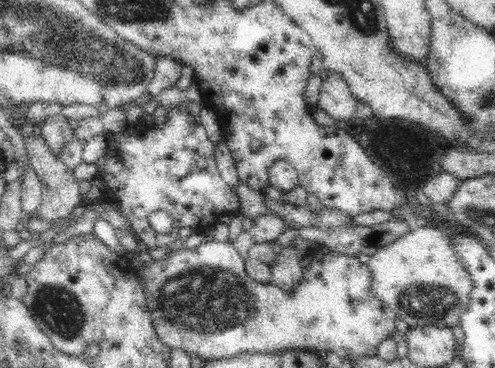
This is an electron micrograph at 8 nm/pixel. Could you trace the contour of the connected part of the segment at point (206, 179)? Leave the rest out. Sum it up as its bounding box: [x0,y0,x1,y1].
[97,103,240,248]

